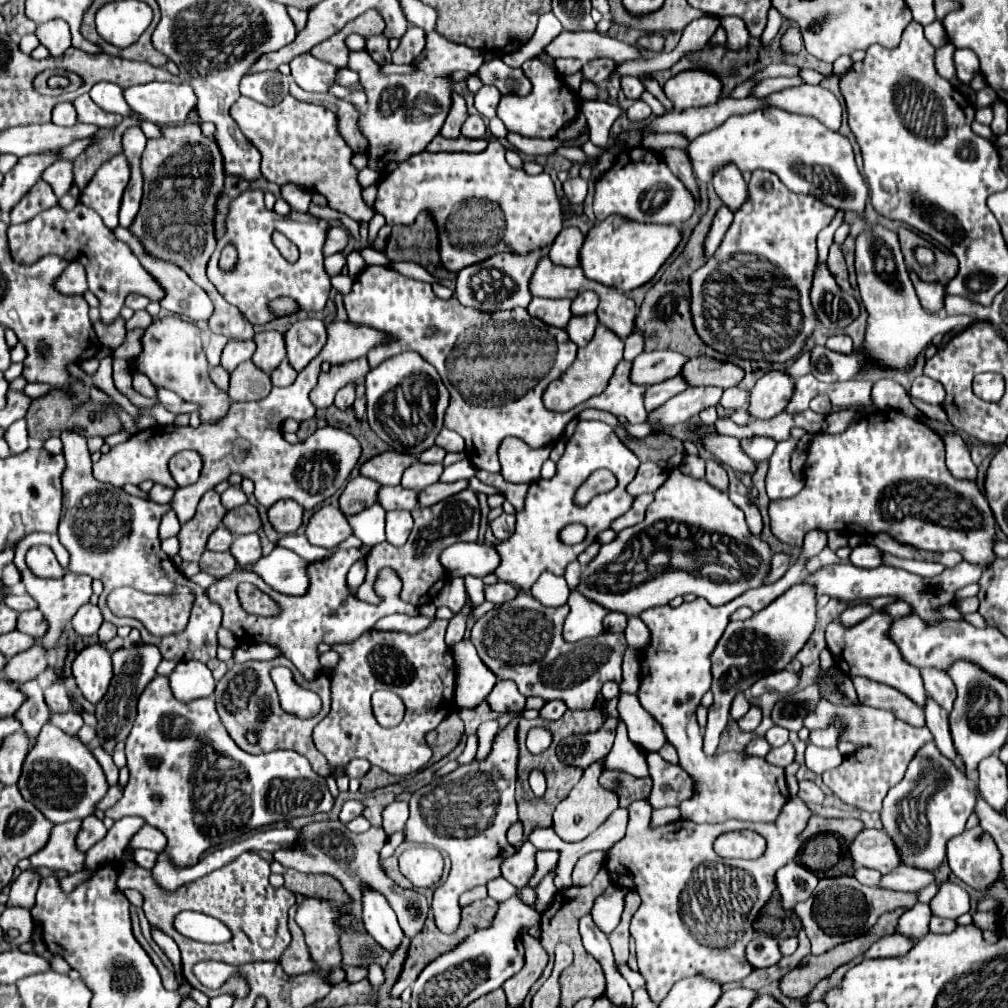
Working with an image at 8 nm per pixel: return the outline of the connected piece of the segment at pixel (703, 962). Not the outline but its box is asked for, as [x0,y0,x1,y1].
[605,796,811,1004]

